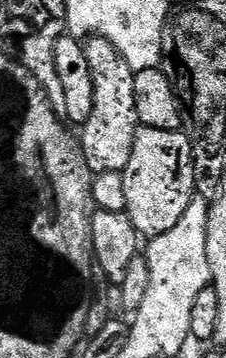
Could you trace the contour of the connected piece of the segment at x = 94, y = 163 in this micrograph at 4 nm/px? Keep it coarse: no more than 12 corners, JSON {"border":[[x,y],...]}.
{"border":[[84,42],[94,108],[78,130],[93,175],[121,173],[140,129],[136,71]]}

